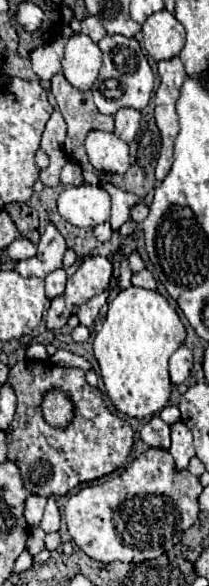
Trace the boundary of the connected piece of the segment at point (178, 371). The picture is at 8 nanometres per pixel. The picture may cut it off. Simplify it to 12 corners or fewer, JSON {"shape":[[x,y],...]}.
{"shape":[[181,345],[169,359],[171,383],[189,377],[193,351]]}

